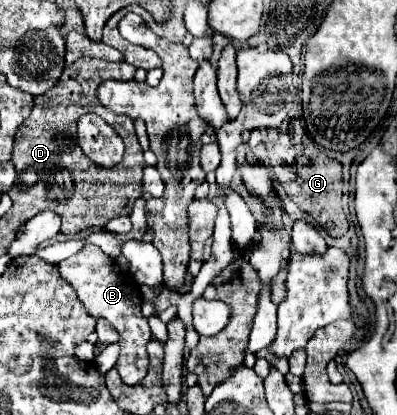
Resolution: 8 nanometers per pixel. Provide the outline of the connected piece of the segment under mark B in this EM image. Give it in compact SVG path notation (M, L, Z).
M86 245L76 255L58 263L60 277L76 289L78 299L88 309L88 313L92 317L104 317L112 327L118 329L118 333L120 333L120 357L116 361L116 367L120 371L122 381L134 385L134 383L140 383L148 373L146 343L152 339L152 333L150 333L148 321L140 313L142 295L140 295L138 283L130 281L128 273L114 275L110 267L112 267L112 259L106 257L102 253L102 249L96 245Z

